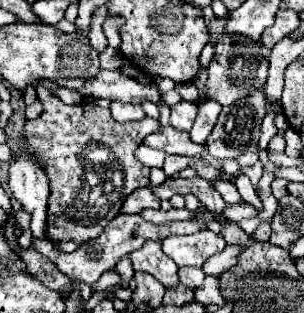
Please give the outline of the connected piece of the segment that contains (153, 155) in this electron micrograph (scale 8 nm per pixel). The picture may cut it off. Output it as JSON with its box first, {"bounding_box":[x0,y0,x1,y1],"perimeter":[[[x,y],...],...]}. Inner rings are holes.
{"bounding_box":[135,144,165,168],"perimeter":[[[141,144],[139,150],[135,150],[135,156],[137,156],[139,162],[143,162],[149,168],[163,168],[165,154],[159,152],[159,150],[153,150],[153,148],[147,148],[147,146]]]}

